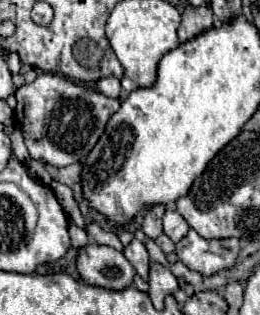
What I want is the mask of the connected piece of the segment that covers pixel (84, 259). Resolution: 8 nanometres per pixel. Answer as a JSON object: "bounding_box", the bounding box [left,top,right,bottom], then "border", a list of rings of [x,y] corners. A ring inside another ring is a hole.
{"bounding_box":[77,243,135,291],"border":[[[89,243],[79,251],[77,269],[85,283],[109,291],[123,291],[131,287],[135,277],[135,269],[123,253],[97,243]]]}

